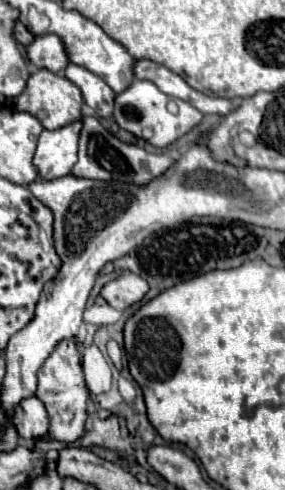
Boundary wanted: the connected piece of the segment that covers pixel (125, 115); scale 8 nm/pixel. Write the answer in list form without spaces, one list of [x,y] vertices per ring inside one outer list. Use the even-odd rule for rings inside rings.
[[[133,80],[121,94],[115,94],[115,100],[113,100],[113,120],[115,120],[115,124],[119,128],[135,134],[135,136],[141,136],[141,130],[145,126],[153,128],[151,144],[157,146],[157,148],[165,148],[171,142],[175,142],[179,136],[183,136],[185,132],[195,128],[201,122],[201,118],[203,118],[203,114],[197,108],[193,108],[189,102],[163,94],[149,80]],[[171,102],[177,104],[177,112],[169,110]]]

